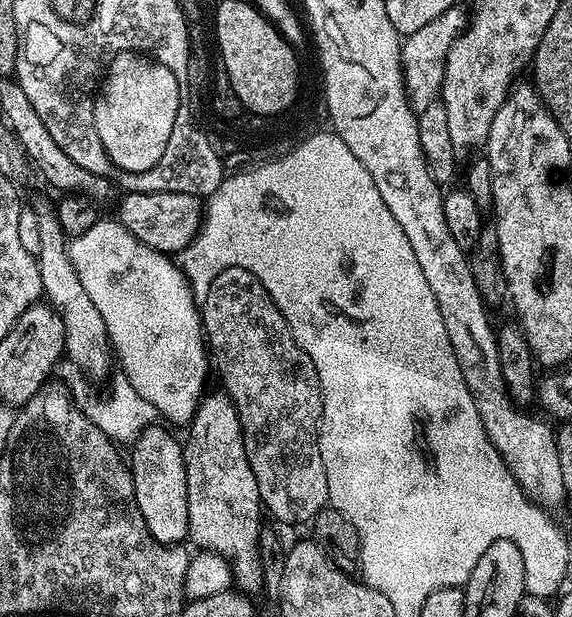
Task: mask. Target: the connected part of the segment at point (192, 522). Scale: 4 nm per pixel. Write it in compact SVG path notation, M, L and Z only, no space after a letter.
M224 392L206 393L197 406L193 421L187 427L187 433L189 433L189 439L184 439L183 449L187 472L188 541L194 542L194 547L202 550L214 550L219 556L228 560L229 565L233 567L233 580L238 591L260 591L265 581L261 575L257 539L261 537L263 507L259 496L259 484L255 484L255 472L251 472L251 464L247 460L239 412L233 407L233 401L229 395Z

